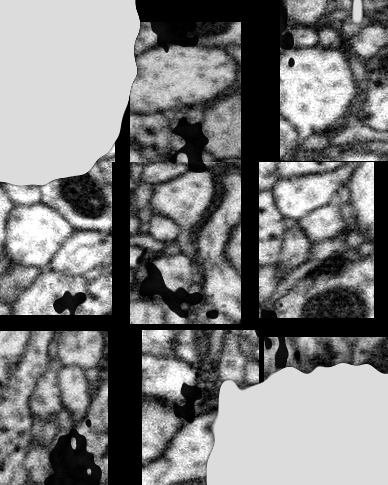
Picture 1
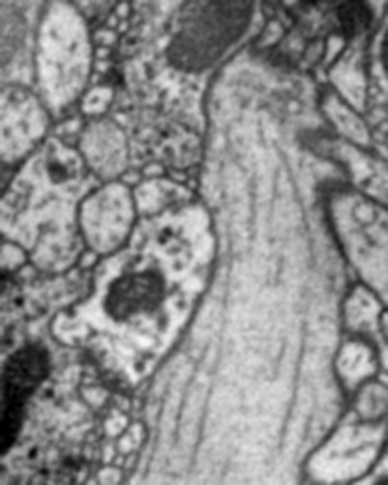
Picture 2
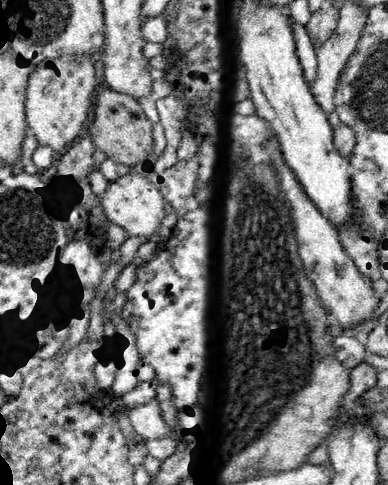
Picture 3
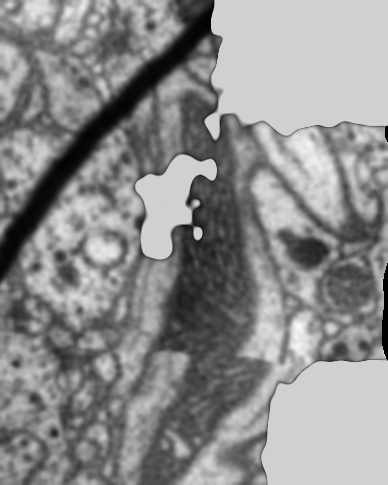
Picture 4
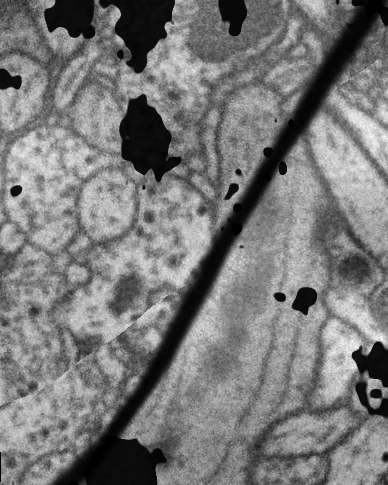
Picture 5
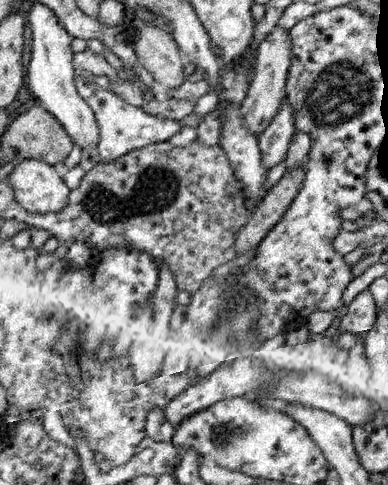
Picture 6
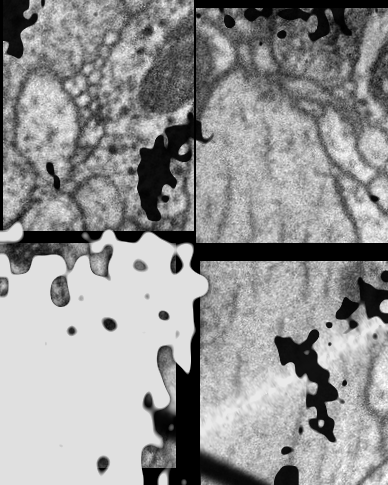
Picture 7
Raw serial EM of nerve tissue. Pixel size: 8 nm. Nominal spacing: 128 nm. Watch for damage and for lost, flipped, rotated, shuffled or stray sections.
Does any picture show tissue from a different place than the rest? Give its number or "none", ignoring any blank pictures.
1

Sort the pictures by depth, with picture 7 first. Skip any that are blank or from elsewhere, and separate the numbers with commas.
7, 2, 5, 4, 3, 6

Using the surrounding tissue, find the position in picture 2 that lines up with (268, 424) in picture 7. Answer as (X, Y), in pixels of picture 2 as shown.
(247, 364)

